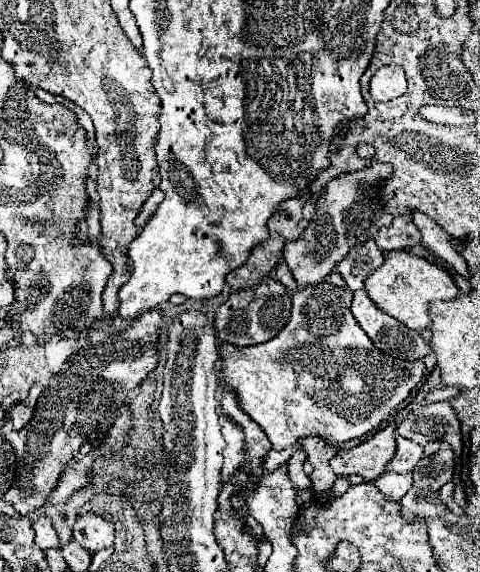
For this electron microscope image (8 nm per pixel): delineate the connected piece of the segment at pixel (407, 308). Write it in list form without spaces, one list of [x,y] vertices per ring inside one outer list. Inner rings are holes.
[[[383,251],[383,255],[385,255],[383,265],[365,279],[365,291],[369,299],[383,313],[391,315],[405,327],[415,329],[415,331],[427,329],[429,327],[429,303],[437,299],[457,297],[459,287],[455,285],[449,271],[409,251]]]

